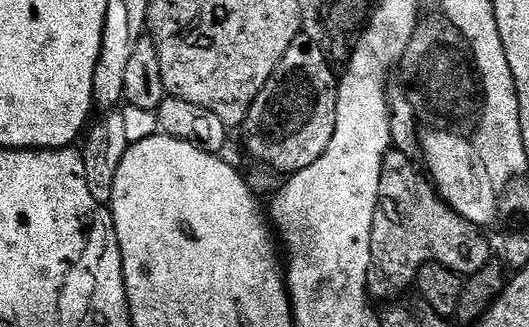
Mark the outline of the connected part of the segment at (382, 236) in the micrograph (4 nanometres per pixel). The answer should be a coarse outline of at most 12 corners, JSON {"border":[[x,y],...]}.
{"border":[[384,157],[368,293],[396,297],[435,263],[467,276],[489,239],[423,173]]}

